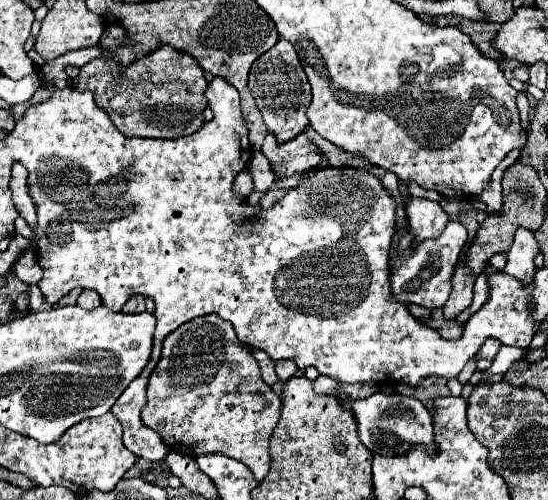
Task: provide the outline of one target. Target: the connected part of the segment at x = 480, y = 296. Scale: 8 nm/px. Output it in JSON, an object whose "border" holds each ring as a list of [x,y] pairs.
{"border":[[[490,264],[484,266],[482,273],[477,277],[475,281],[474,295],[471,305],[456,318],[456,320],[458,322],[461,322],[461,324],[465,324],[468,319],[483,306],[483,304],[487,301],[489,297],[489,285],[485,273],[486,269],[489,266]]]}

